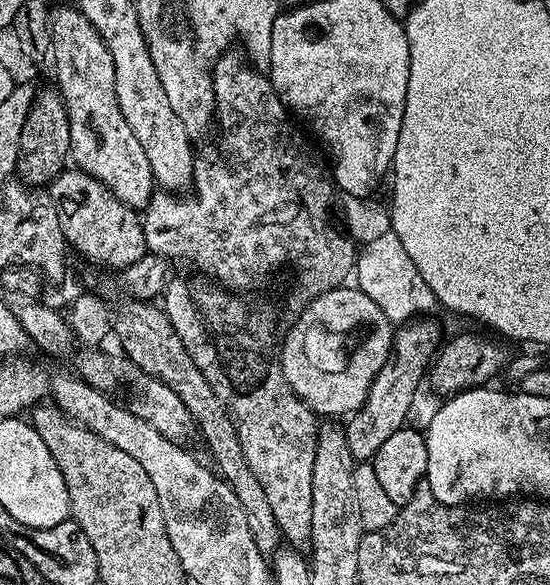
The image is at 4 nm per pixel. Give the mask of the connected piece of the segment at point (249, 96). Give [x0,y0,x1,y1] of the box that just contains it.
[142,55,358,547]

